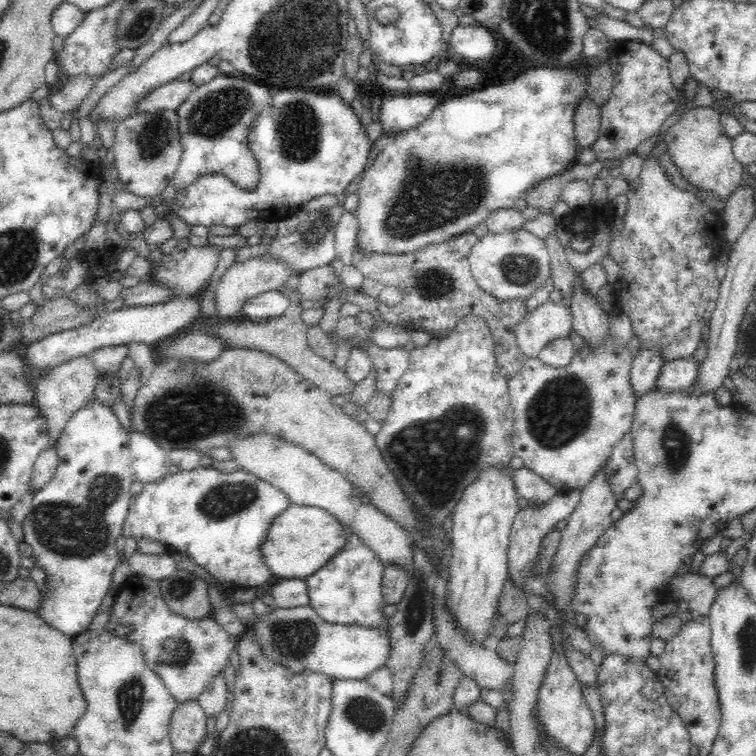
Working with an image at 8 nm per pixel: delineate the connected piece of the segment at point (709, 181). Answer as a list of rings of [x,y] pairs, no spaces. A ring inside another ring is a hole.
[[[708,106],[690,108],[666,131],[664,140],[667,144],[666,153],[681,170],[684,179],[698,190],[709,190],[727,201],[740,185],[745,167],[733,155],[732,138],[723,131],[720,115],[720,112]]]

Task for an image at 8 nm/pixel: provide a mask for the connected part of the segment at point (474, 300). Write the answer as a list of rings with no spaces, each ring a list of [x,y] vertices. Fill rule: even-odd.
[[[468,231],[440,244],[429,244],[406,254],[362,253],[362,249],[358,249],[356,245],[351,264],[363,274],[360,290],[369,297],[378,299],[386,286],[395,286],[402,292],[399,304],[389,306],[380,302],[377,306],[379,314],[389,324],[406,327],[410,331],[425,331],[432,339],[444,339],[456,328],[458,320],[466,316],[478,316],[484,320],[495,343],[498,371],[510,380],[518,374],[527,359],[516,343],[516,326],[528,313],[527,300],[503,302],[480,288],[471,274],[467,257],[477,240],[474,231]]]

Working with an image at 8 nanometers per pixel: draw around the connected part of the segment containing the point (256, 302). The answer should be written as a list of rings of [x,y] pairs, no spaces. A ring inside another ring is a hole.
[[[269,290],[243,305],[241,314],[253,321],[272,320],[285,314],[289,306],[290,300],[281,290]]]

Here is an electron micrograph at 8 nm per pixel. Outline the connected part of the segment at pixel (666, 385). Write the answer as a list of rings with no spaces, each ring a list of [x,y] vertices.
[[[693,356],[669,361],[662,366],[655,387],[662,391],[677,391],[690,387],[696,381],[701,363]]]

